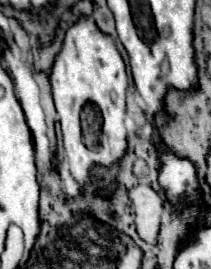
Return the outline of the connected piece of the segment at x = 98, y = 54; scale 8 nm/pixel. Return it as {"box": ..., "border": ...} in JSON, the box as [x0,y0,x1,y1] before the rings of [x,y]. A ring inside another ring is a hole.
{"box":[50,16,126,184],"border":[[[80,16],[64,34],[60,52],[50,70],[56,112],[60,116],[68,168],[78,184],[88,180],[94,164],[110,166],[126,152],[126,64],[114,44],[92,18]]]}

